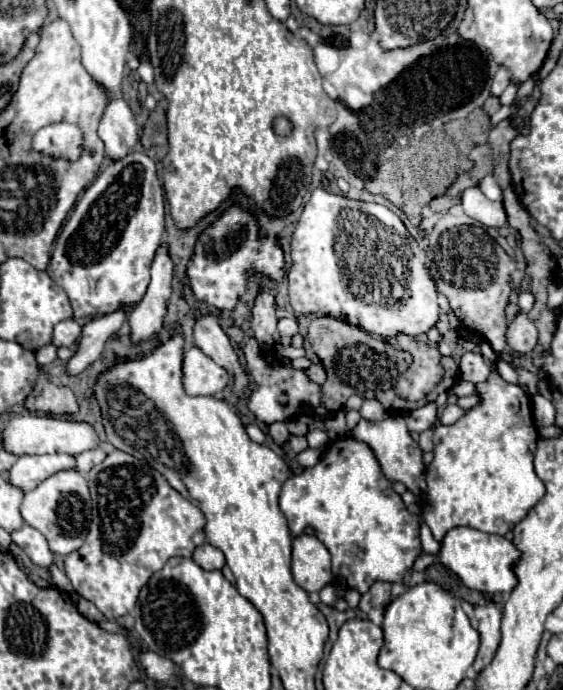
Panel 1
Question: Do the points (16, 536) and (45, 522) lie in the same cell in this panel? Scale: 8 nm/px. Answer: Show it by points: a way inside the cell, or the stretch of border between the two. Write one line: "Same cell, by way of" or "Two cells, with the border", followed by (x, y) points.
Two cells, with the border (24, 524), (30, 525), (31, 527), (37, 529), (37, 531), (40, 531), (45, 536), (45, 539), (47, 539), (49, 549), (58, 558)

